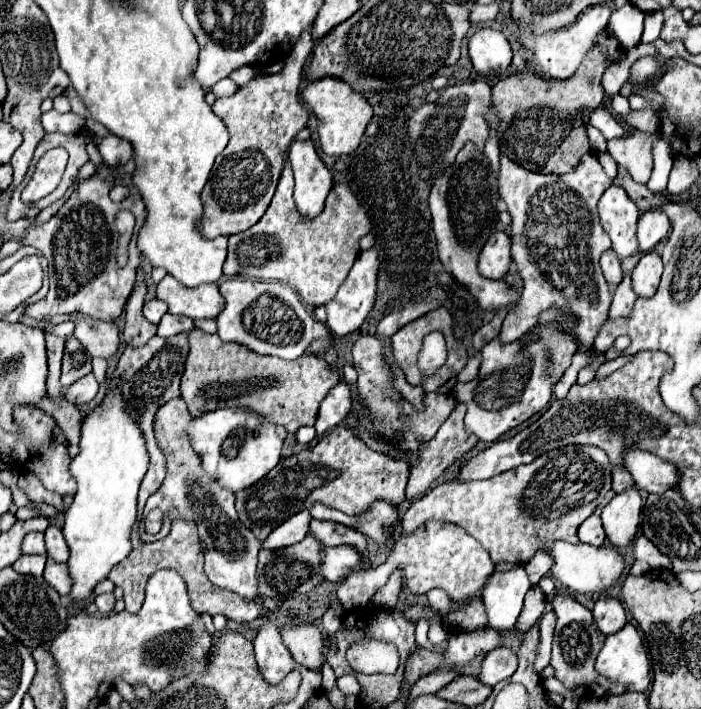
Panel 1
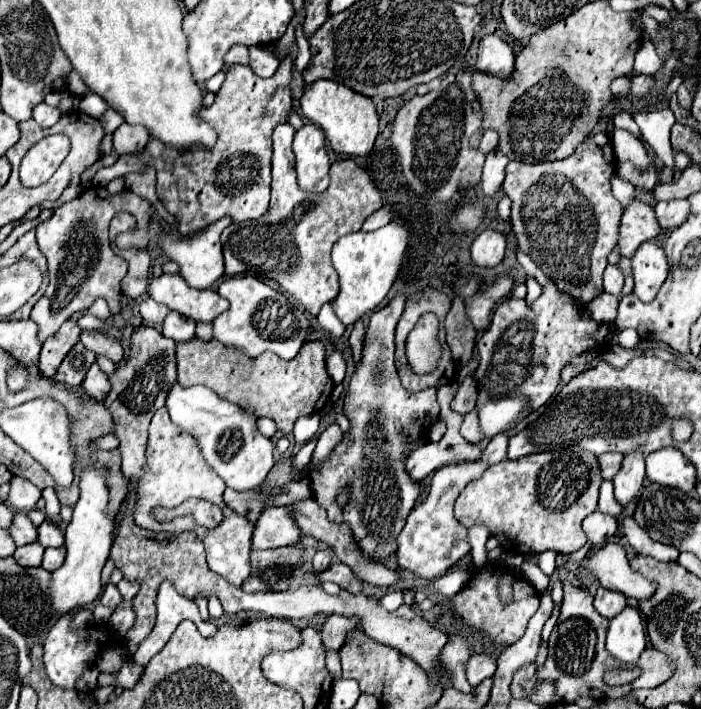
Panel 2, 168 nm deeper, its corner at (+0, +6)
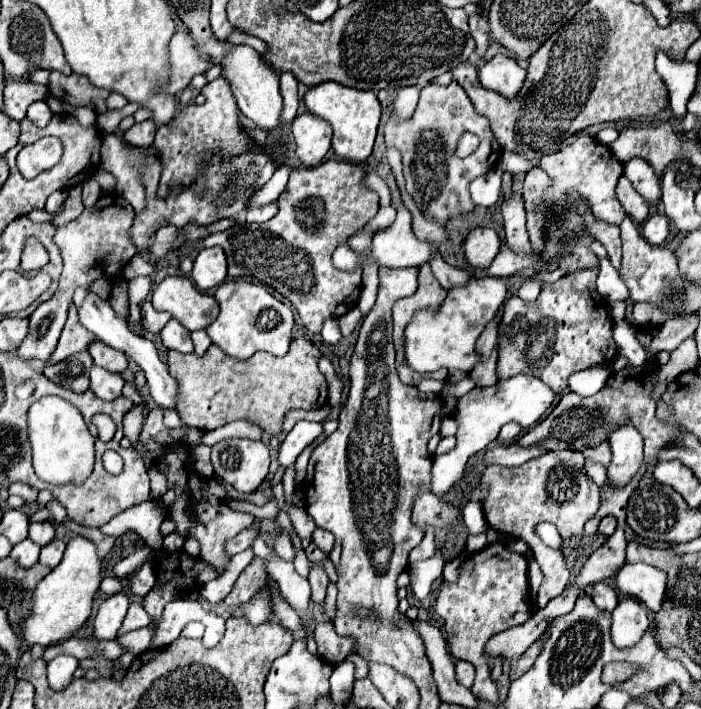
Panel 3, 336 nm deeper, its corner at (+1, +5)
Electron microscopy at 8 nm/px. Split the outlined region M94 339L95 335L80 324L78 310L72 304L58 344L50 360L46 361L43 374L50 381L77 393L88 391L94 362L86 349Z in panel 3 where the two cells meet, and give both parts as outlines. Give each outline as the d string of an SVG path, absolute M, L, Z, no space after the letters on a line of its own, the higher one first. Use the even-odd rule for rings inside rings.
M72 304L68 309L68 317L60 334L58 344L46 364L60 363L60 361L75 353L85 351L88 349L90 341L94 341L94 339L95 335L80 324L78 310Z
M85 350L63 359L60 363L46 364L43 374L50 381L81 393L89 390L90 370L93 366L92 357Z

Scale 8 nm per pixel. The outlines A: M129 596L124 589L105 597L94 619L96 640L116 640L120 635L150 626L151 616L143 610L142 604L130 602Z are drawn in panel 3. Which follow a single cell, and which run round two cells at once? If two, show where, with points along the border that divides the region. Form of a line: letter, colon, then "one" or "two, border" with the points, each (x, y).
A: two, border (130, 602), (125, 616), (118, 627), (118, 635)

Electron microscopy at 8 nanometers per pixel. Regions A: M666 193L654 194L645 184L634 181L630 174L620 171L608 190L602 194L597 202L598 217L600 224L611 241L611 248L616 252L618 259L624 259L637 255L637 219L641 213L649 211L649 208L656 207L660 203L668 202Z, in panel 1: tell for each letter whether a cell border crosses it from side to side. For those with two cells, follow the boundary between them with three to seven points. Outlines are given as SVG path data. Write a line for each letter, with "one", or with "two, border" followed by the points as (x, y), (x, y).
A: two, border (612, 183), (619, 185), (641, 212)

